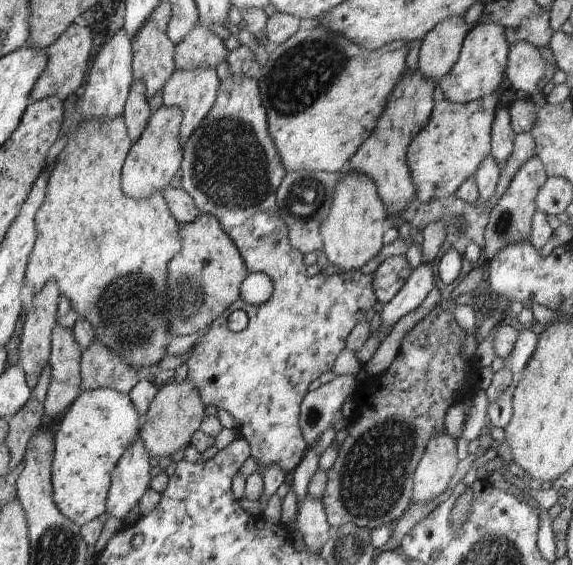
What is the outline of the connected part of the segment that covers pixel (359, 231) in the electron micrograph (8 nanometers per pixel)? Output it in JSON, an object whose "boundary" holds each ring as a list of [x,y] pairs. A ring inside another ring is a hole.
{"boundary":[[[350,169],[343,173],[341,183],[337,183],[335,187],[331,211],[325,223],[321,223],[319,231],[324,244],[323,264],[336,266],[341,273],[347,273],[347,271],[360,271],[361,267],[381,251],[388,220],[383,203],[377,195],[375,183],[369,177],[353,173]]]}

